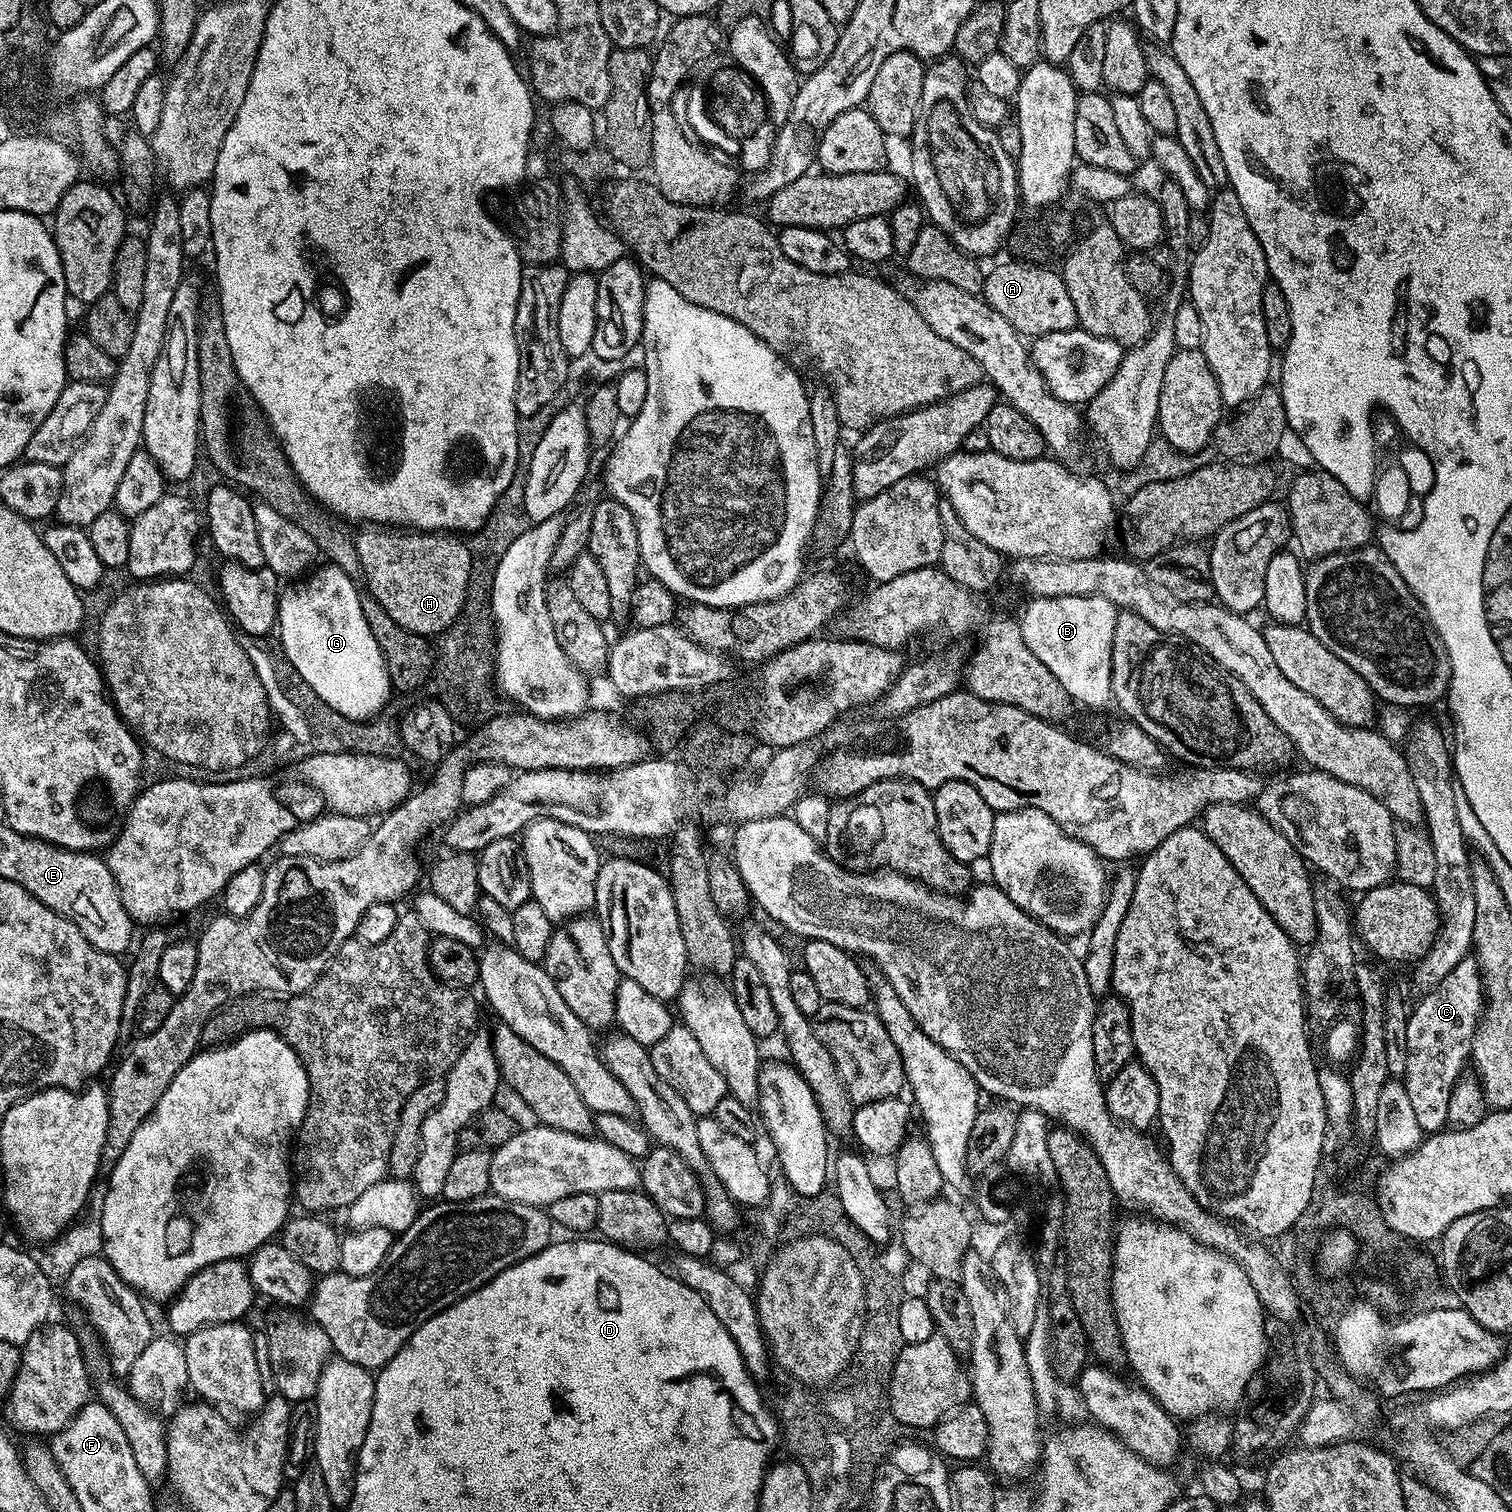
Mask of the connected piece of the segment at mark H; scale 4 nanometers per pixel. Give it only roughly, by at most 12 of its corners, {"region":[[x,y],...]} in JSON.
{"region":[[364,526],[370,594],[432,638],[460,617],[469,545],[447,531]]}

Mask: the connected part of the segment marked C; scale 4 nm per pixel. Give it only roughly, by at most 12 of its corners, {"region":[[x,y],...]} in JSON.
{"region":[[1469,954],[1408,1014],[1402,1081],[1424,1134],[1448,1124],[1484,983]]}

